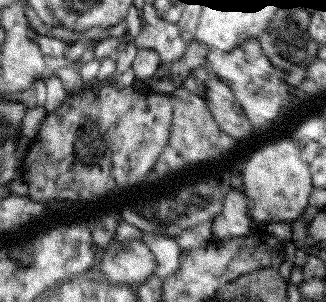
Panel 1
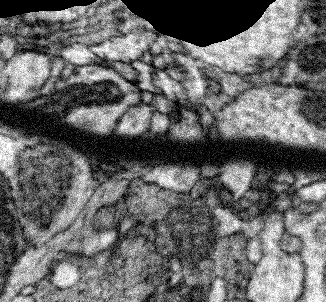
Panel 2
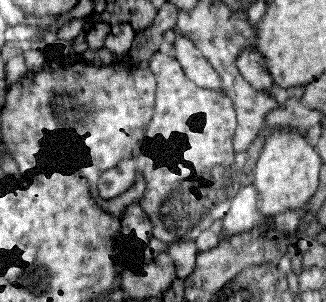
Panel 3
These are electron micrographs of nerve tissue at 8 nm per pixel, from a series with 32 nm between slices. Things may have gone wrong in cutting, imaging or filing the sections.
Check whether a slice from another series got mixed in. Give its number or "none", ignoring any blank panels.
2

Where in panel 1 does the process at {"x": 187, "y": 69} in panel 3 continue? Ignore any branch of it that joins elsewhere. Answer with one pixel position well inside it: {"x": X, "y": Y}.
{"x": 223, "y": 103}

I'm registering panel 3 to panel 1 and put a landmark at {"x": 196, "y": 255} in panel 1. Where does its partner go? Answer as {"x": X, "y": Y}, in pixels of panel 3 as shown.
{"x": 209, "y": 253}

